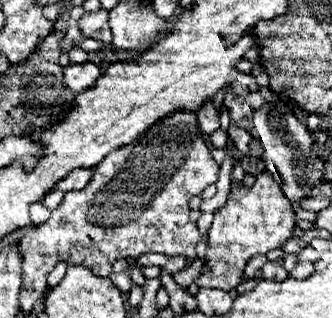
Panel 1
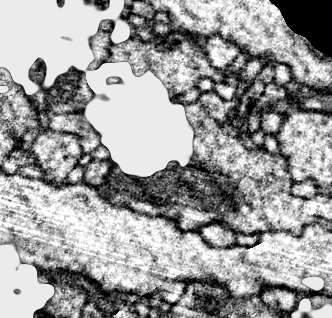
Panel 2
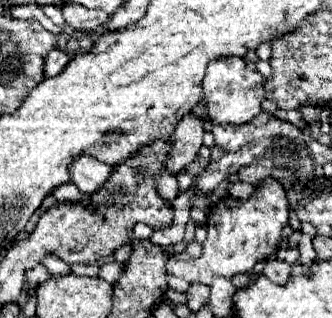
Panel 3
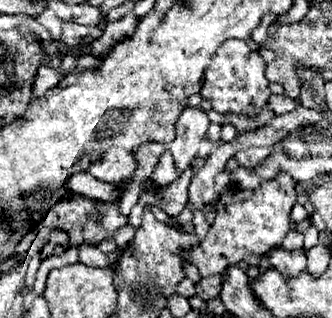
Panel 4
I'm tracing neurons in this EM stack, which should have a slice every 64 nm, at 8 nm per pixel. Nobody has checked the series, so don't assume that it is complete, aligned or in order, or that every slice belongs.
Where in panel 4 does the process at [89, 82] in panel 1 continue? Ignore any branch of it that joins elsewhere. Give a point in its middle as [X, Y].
[47, 79]

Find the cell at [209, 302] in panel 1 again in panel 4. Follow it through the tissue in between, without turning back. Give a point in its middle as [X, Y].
[236, 293]

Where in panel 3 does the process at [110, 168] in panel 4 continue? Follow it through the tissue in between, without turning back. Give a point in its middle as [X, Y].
[88, 175]

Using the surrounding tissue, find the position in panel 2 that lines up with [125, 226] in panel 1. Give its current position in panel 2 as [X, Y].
[222, 170]

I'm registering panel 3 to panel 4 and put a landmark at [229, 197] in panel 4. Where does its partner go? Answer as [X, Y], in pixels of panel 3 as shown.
[223, 213]

